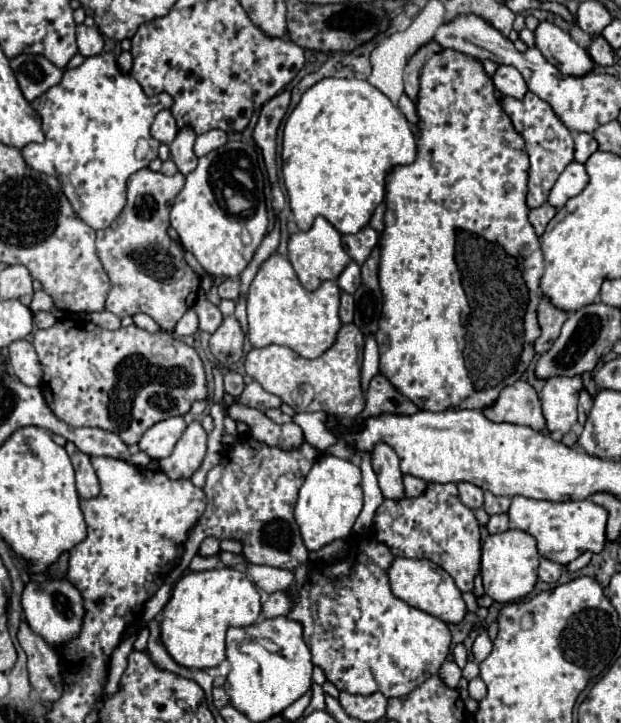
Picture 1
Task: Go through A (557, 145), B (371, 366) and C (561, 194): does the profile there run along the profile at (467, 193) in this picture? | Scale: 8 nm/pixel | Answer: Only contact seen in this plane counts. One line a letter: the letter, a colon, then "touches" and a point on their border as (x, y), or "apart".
A: touches (522, 148)
B: touches (378, 352)
C: apart

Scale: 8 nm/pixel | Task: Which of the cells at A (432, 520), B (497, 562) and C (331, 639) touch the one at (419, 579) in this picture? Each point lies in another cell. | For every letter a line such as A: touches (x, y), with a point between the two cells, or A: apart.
A: touches (435, 564)
B: apart
C: touches (407, 602)

